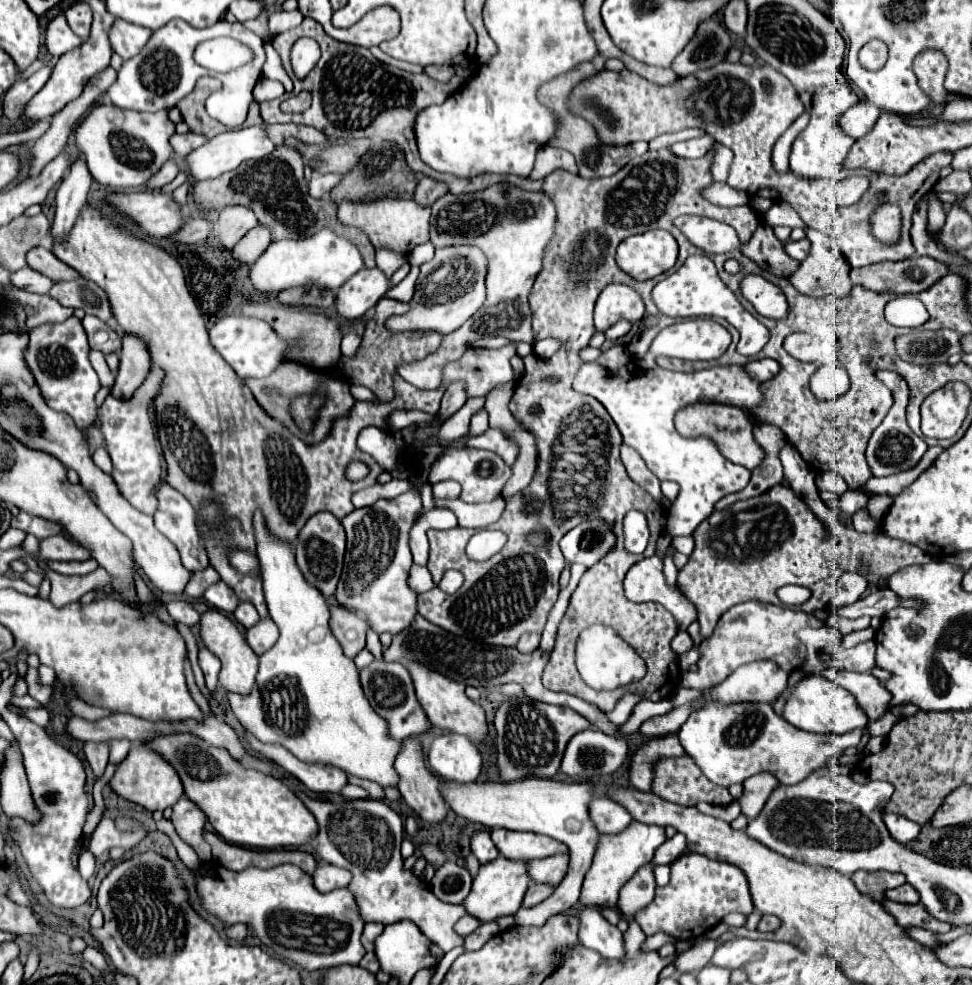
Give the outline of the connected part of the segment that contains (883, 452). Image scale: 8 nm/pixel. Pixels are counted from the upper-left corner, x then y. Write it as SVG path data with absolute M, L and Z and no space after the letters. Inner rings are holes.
M893 399L893 407L889 409L887 417L883 419L883 423L873 431L871 439L869 439L869 445L867 445L867 463L871 467L871 473L873 477L887 477L887 475L895 475L897 471L907 471L907 469L913 469L921 457L925 455L925 451L929 449L927 443L917 437L907 421L905 421L905 407L907 407L907 401L909 399Z

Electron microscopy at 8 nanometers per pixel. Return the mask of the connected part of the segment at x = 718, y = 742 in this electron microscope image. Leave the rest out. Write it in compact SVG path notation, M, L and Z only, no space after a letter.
M709 703L693 711L679 729L679 743L695 761L701 773L715 785L729 787L743 783L751 775L769 771L781 785L795 785L807 779L813 771L829 767L829 761L843 757L847 747L857 747L863 731L855 729L847 735L817 735L803 733L787 725L769 703Z

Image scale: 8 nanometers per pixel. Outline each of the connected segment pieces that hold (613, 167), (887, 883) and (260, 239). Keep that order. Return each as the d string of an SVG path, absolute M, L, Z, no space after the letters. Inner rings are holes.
M567 107L567 121L559 121L559 133L555 135L555 141L551 141L553 147L563 147L567 151L571 151L577 159L579 165L579 175L581 177L609 177L613 173L617 173L617 169L621 169L629 159L633 159L637 155L635 145L603 145L595 133L595 127L591 127L589 121L585 121L583 117L577 117L569 111Z
M857 871L851 875L851 881L859 889L859 893L867 893L867 897L875 901L883 901L885 891L903 885L905 877L889 871Z
M257 225L251 229L235 247L233 247L233 257L239 259L241 263L255 263L259 255L271 245L271 227L267 225Z

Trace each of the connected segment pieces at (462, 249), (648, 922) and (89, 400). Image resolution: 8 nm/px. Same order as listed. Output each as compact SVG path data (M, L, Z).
M453 245L435 249L435 257L421 265L421 273L415 283L415 295L411 299L413 305L411 313L403 317L391 317L387 321L387 327L393 331L433 329L443 335L459 329L485 303L487 297L485 277L487 277L487 257L481 249L473 245Z
M683 853L675 863L671 863L669 885L655 889L655 899L635 913L635 921L645 935L663 931L675 941L689 941L715 927L727 913L733 911L743 915L753 911L753 899L745 873L731 863L711 861L699 853Z
M73 315L63 323L41 325L29 333L27 365L35 373L35 381L51 409L63 411L73 417L75 425L85 431L97 419L95 395L101 389L99 377L89 363L89 343L81 321Z

